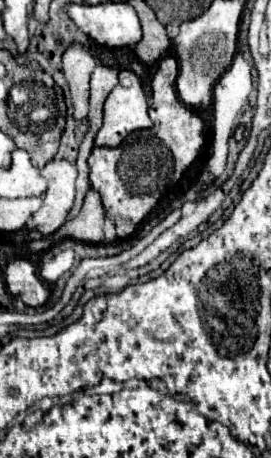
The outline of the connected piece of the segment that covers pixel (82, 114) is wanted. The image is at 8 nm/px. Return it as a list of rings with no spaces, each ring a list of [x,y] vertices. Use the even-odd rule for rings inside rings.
[[[72,43],[64,55],[64,77],[70,87],[70,97],[74,105],[74,119],[84,121],[88,117],[88,97],[90,97],[90,73],[98,65],[94,57],[78,43]]]

